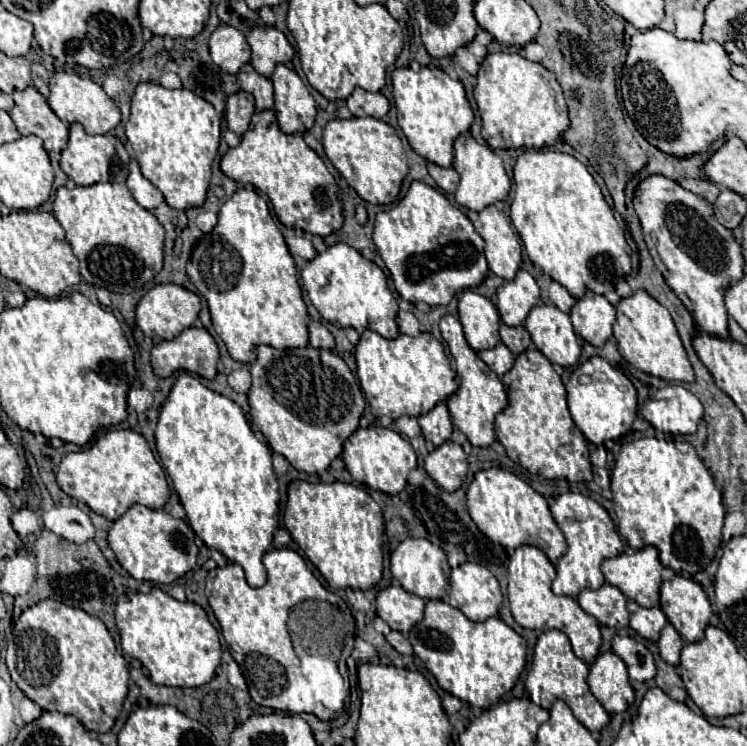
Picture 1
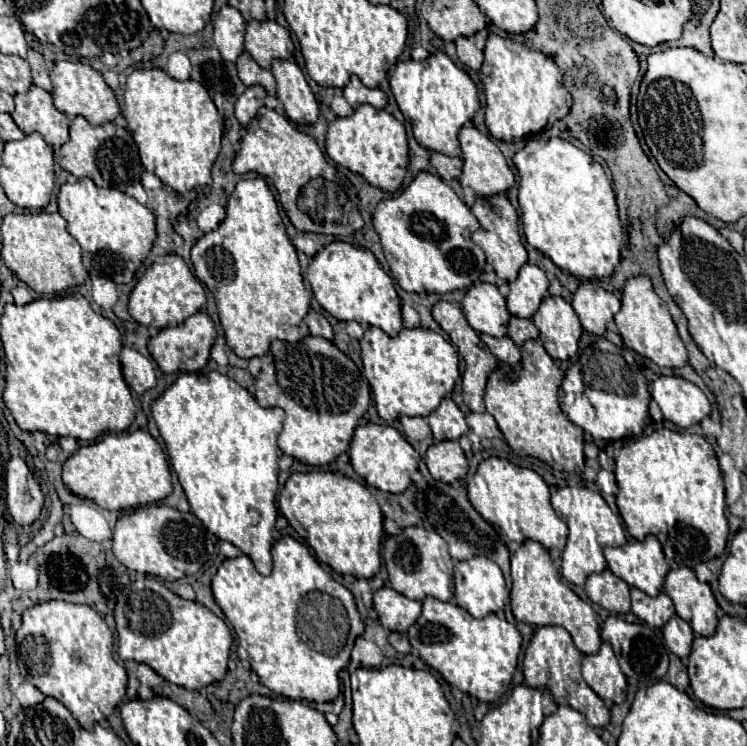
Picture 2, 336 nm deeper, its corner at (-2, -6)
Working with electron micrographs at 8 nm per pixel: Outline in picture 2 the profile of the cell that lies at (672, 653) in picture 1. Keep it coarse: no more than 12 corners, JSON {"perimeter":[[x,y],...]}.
{"perimeter":[[672,616],[662,634],[672,654],[686,658],[694,640],[692,628]]}

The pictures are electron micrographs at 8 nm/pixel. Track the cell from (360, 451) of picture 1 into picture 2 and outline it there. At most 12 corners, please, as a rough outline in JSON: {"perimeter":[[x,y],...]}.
{"perimeter":[[358,426],[350,464],[366,484],[404,492],[418,452],[392,426]]}

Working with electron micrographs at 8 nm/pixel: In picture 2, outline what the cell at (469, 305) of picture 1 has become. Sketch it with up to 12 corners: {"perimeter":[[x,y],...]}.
{"perimeter":[[494,284],[472,286],[462,312],[474,332],[506,334],[510,312]]}

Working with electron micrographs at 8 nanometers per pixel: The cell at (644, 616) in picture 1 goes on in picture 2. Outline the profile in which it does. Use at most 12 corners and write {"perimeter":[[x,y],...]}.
{"perimeter":[[632,588],[632,612],[662,628],[674,616],[664,592],[650,598]]}

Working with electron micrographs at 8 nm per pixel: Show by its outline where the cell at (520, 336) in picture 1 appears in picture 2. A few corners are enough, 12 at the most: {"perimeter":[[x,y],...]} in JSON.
{"perimeter":[[512,316],[508,338],[516,346],[536,340],[532,320]]}

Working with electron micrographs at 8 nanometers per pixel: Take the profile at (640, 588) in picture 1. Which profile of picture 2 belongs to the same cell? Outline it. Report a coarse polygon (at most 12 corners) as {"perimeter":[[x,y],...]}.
{"perimeter":[[656,536],[604,548],[614,576],[658,596],[668,562]]}

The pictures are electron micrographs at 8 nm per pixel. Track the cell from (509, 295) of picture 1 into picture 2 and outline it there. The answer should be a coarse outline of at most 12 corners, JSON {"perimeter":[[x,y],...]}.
{"perimeter":[[524,264],[506,306],[532,318],[548,290],[544,270]]}

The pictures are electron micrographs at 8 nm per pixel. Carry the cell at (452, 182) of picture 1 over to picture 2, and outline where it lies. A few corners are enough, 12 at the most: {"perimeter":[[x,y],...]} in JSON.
{"perimeter":[[430,152],[430,164],[442,180],[462,174],[462,158]]}

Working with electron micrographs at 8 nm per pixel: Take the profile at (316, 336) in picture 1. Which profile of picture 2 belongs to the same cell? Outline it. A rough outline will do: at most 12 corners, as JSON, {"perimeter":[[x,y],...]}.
{"perimeter":[[310,310],[304,322],[312,336],[334,340],[332,326],[322,314]]}

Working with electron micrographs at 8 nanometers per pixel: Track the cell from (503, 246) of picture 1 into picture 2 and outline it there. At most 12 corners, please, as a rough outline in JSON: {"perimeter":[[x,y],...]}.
{"perimeter":[[506,194],[476,198],[472,240],[498,278],[528,262]]}

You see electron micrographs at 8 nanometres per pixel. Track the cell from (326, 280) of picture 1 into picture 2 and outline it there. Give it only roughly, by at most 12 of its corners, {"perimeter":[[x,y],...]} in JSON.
{"perimeter":[[332,242],[308,268],[318,304],[362,328],[402,330],[370,250]]}

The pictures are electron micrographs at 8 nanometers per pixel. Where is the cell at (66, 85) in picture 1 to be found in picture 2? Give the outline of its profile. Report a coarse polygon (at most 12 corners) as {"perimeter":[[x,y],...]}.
{"perimeter":[[56,62],[54,106],[92,126],[120,114],[100,72]]}

